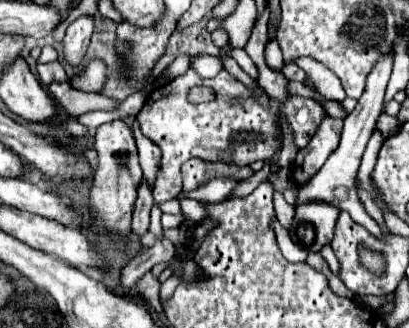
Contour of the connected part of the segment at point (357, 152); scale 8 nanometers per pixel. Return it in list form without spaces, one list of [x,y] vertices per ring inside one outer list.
[[[384,55],[372,67],[372,71],[370,71],[370,75],[366,79],[366,89],[364,89],[362,97],[358,99],[354,111],[344,119],[344,131],[342,131],[342,141],[340,141],[338,149],[328,157],[324,167],[318,171],[318,175],[314,175],[314,179],[310,179],[310,185],[298,189],[298,203],[306,203],[306,201],[328,201],[328,203],[334,203],[342,211],[348,211],[358,225],[362,225],[370,235],[374,235],[380,241],[384,241],[382,239],[382,231],[380,231],[378,223],[374,223],[370,219],[370,215],[366,215],[366,211],[362,211],[362,203],[358,203],[358,195],[354,191],[354,181],[356,181],[358,163],[362,159],[366,143],[368,143],[368,139],[370,139],[370,135],[374,131],[378,115],[382,113],[384,91],[386,91],[386,83],[390,79],[390,73],[392,73],[392,57]]]

